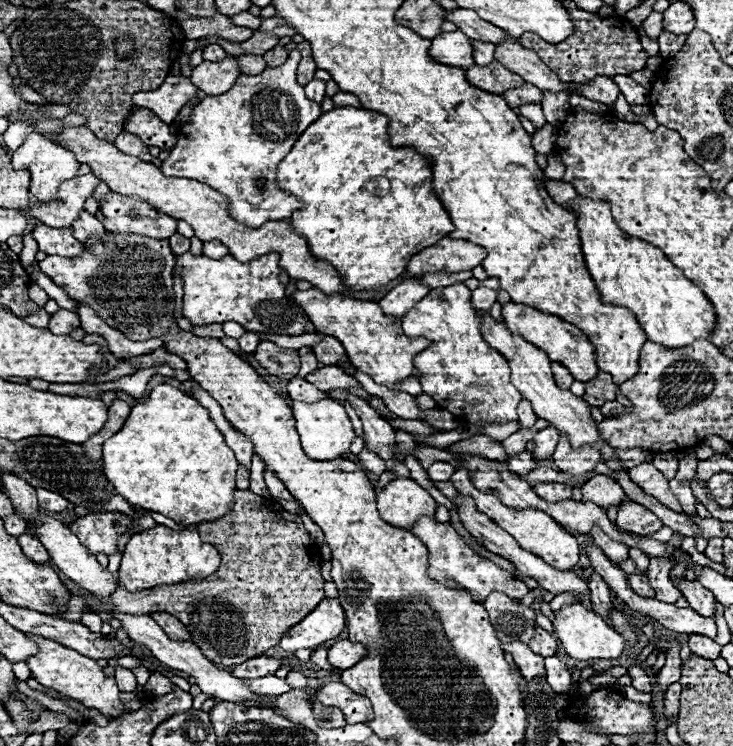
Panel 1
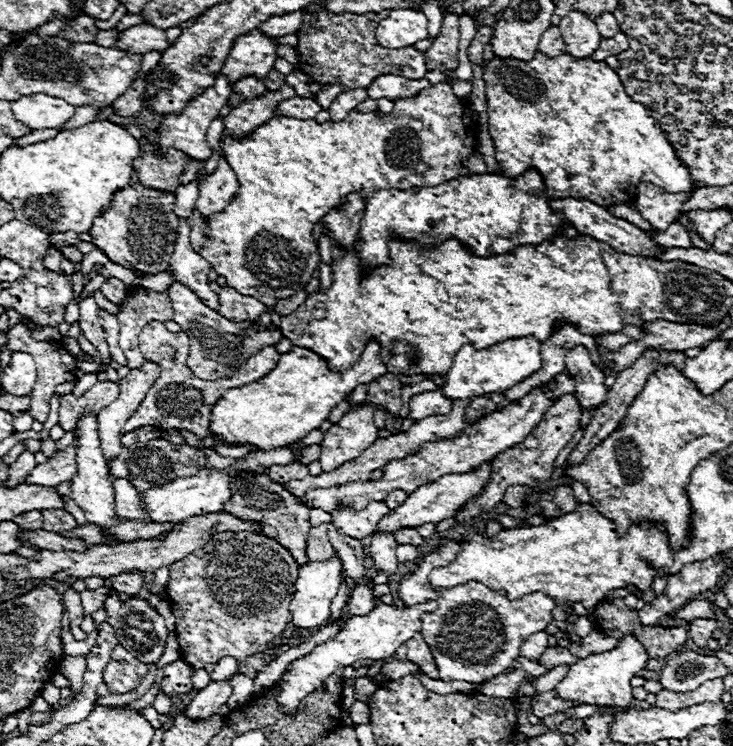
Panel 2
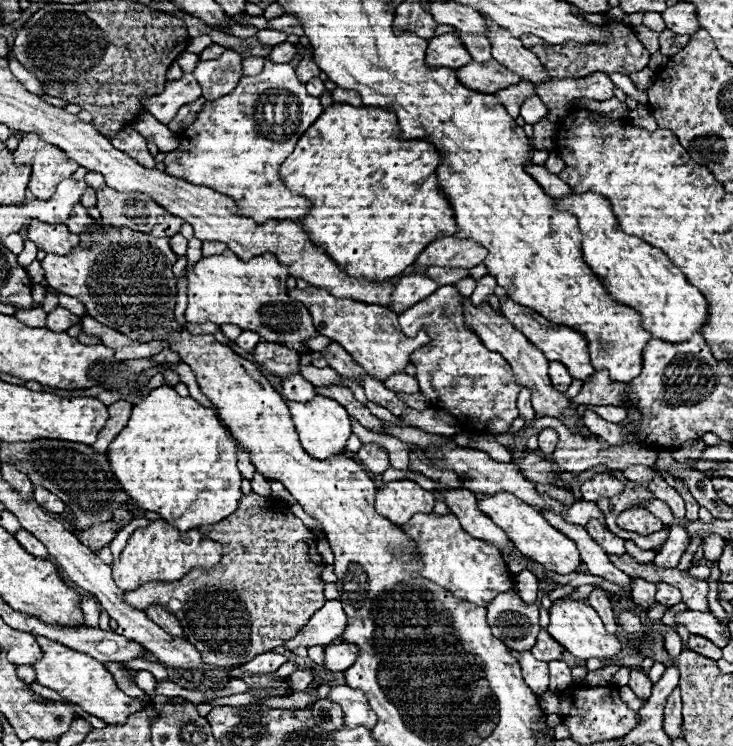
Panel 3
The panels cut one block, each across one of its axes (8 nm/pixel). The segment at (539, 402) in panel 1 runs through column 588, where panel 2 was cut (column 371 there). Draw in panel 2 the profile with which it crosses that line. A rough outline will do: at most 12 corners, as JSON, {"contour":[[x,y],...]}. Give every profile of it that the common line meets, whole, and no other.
{"contour":[[372,406],[326,432],[320,466],[332,472],[376,442]]}

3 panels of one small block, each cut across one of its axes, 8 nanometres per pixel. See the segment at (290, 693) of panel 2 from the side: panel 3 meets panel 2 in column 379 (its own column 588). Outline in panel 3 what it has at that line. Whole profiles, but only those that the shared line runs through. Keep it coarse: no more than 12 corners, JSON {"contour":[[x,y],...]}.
{"contour":[[558,600],[550,636],[578,660],[614,658],[620,640],[586,602]]}

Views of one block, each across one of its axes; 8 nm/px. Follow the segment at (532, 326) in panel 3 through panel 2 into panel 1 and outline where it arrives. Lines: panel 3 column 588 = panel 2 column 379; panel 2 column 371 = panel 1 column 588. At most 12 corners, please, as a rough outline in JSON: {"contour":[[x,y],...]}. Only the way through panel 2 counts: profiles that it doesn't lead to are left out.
{"contour":[[514,302],[506,326],[574,380],[598,376],[594,346],[572,324]]}

